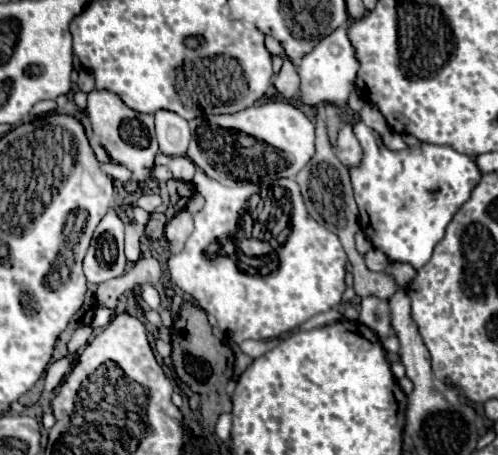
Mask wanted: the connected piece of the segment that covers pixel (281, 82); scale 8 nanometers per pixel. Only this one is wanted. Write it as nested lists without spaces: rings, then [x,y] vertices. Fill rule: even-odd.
[[[285,58],[283,68],[281,68],[279,76],[275,76],[273,84],[275,84],[277,92],[281,92],[287,100],[291,100],[291,98],[297,96],[297,92],[299,92],[299,74],[297,74],[295,64],[291,60]]]

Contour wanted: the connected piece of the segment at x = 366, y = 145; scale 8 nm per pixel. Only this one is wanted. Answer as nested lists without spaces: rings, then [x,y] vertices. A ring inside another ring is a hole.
[[[361,120],[351,122],[353,134],[363,146],[363,162],[357,168],[351,168],[351,182],[355,190],[355,200],[359,206],[359,218],[363,220],[363,232],[369,236],[375,248],[383,250],[391,262],[407,262],[413,268],[421,268],[429,262],[435,244],[445,236],[445,228],[451,222],[453,214],[469,200],[471,190],[477,186],[481,172],[477,170],[473,156],[459,154],[451,146],[435,146],[421,144],[417,148],[405,148],[399,152],[391,152],[383,146],[381,136],[365,126]]]

